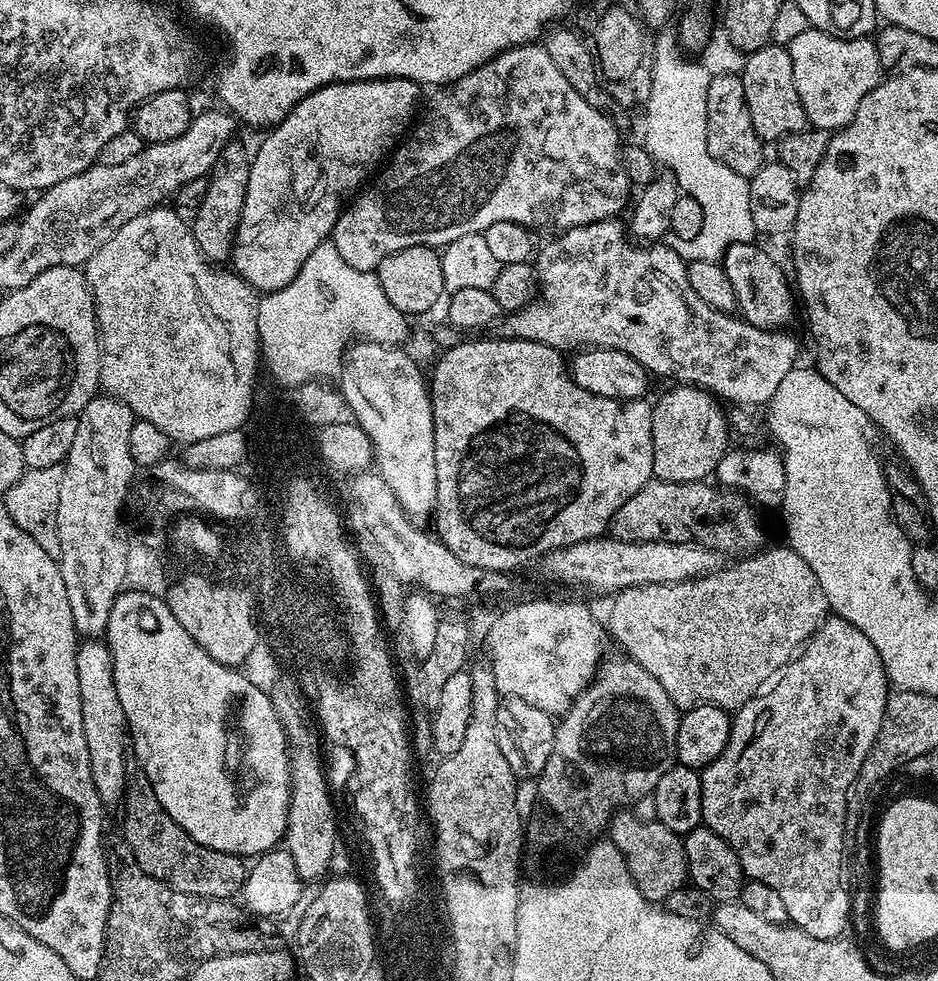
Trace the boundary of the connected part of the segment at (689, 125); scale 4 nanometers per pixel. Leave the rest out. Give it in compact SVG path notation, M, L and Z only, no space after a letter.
M675 35L659 37L642 144L657 165L674 174L681 193L698 202L704 184L728 184L730 166L722 166L706 146L706 86L710 86L713 73L695 64L695 59L680 60L679 55Z

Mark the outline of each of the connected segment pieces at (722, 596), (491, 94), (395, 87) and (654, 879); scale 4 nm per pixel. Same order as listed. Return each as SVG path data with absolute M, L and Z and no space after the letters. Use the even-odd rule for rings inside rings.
M787 546L766 551L760 550L747 558L737 559L740 561L737 562L736 568L724 566L711 572L709 576L700 576L696 580L683 580L680 584L643 584L640 588L623 588L622 591L615 593L613 600L616 601L613 602L612 609L608 612L608 620L606 619L606 628L611 639L613 636L625 648L621 649L629 660L645 668L658 680L658 686L662 686L662 690L666 690L666 694L674 701L677 709L687 710L695 708L698 704L709 704L725 710L735 710L742 707L744 703L757 695L789 660L799 653L829 615L828 599L824 597L824 591L818 578L814 578L814 570L810 570L810 566L806 566L806 562L802 562L802 558L796 551Z
M539 43L521 44L518 48L510 48L507 52L495 56L490 62L478 66L470 74L458 78L453 84L445 84L433 92L436 93L433 94L432 101L429 102L428 109L424 112L424 117L422 117L423 112L419 117L420 125L418 125L418 120L415 127L407 133L406 139L403 141L405 144L401 143L391 153L386 167L383 169L386 174L386 184L390 184L394 196L396 196L396 198L392 196L392 202L408 200L408 202L400 202L400 204L410 204L410 210L412 208L416 210L414 216L420 218L418 222L424 224L424 230L430 232L430 240L438 240L438 242L424 242L424 246L427 248L443 249L445 245L462 238L463 235L483 233L494 222L523 224L529 230L540 228L543 224L553 224L558 228L556 230L567 230L587 224L597 224L621 215L619 212L623 210L624 203L628 200L630 183L627 170L624 168L622 147L620 148L620 132L612 125L607 111L600 111L594 106L590 106L590 103L586 102L586 99L582 98L581 94L578 94L574 87L566 82L561 71L551 61L550 54Z
M350 80L343 84L326 84L298 101L291 114L265 135L268 137L251 157L246 202L242 206L230 257L236 275L260 294L277 292L294 282L306 258L331 237L332 227L340 217L345 201L385 163L397 143L396 136L403 137L409 131L417 115L420 92L421 85L414 80Z
M620 810L612 816L606 828L607 839L624 856L628 873L640 891L653 902L663 901L664 897L681 887L686 880L684 867L684 842L677 833L655 819L639 820L628 810Z

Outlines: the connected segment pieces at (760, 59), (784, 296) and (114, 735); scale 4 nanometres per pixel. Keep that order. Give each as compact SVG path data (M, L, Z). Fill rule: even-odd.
M767 43L755 52L747 53L748 61L744 69L739 69L738 75L742 78L742 90L746 90L746 106L750 106L750 122L754 122L754 130L761 141L778 142L784 136L798 134L809 127L806 110L798 98L798 90L794 90L794 66L790 66L790 54L783 44Z
M756 242L730 245L724 252L722 263L730 287L734 290L734 298L739 315L747 324L756 328L765 328L771 332L783 329L784 323L792 316L792 307L797 307L798 300L794 295L793 285L788 284L784 272L772 261L768 252L763 252Z
M88 638L77 647L76 665L78 666L78 690L82 694L82 730L86 730L86 750L90 750L90 774L94 774L94 786L105 806L119 805L125 797L130 767L124 757L126 752L126 725L122 702L118 700L118 686L114 686L114 662L107 643L100 638Z

